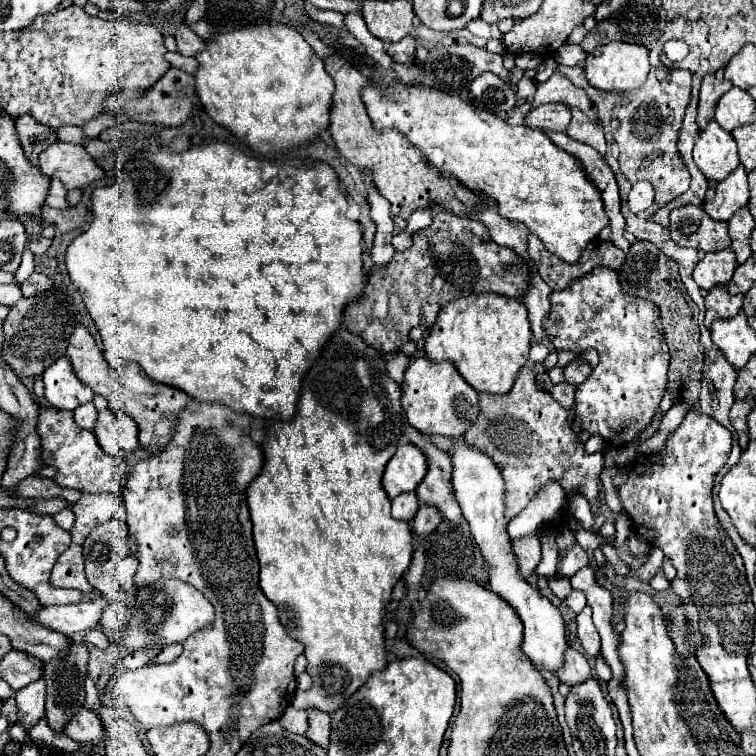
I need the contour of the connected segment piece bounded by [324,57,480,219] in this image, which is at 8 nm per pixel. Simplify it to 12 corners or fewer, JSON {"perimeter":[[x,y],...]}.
{"perimeter":[[340,57],[330,133],[372,173],[392,217],[438,205],[470,217],[478,195],[424,161],[396,131],[376,131],[368,79]]}

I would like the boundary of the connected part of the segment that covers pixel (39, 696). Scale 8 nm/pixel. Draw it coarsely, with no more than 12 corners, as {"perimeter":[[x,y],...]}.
{"perimeter":[[44,679],[14,693],[16,723],[26,731],[44,717]]}

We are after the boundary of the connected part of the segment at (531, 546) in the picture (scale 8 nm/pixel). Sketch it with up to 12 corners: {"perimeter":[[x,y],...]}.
{"perimeter":[[538,535],[514,539],[520,572],[528,578],[541,560]]}

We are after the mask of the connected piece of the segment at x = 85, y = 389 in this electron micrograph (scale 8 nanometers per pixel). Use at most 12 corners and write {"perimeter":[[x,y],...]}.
{"perimeter":[[68,357],[46,369],[44,397],[56,409],[76,409],[94,391],[74,377]]}

